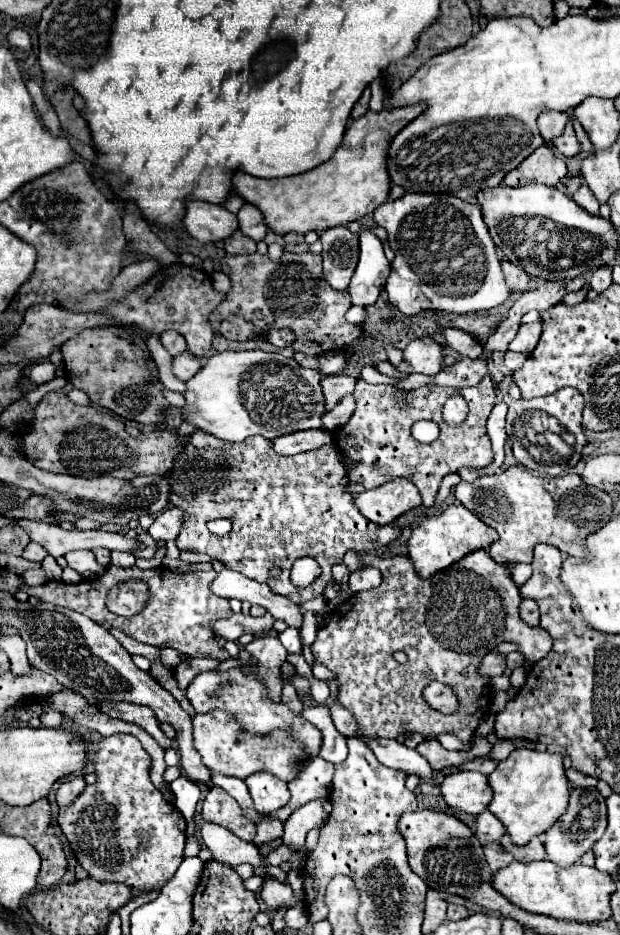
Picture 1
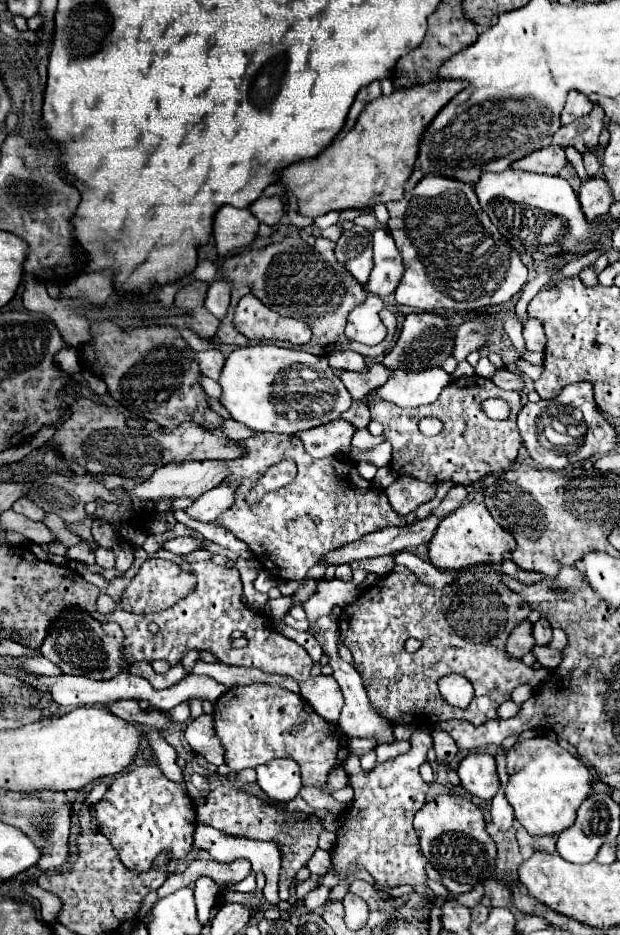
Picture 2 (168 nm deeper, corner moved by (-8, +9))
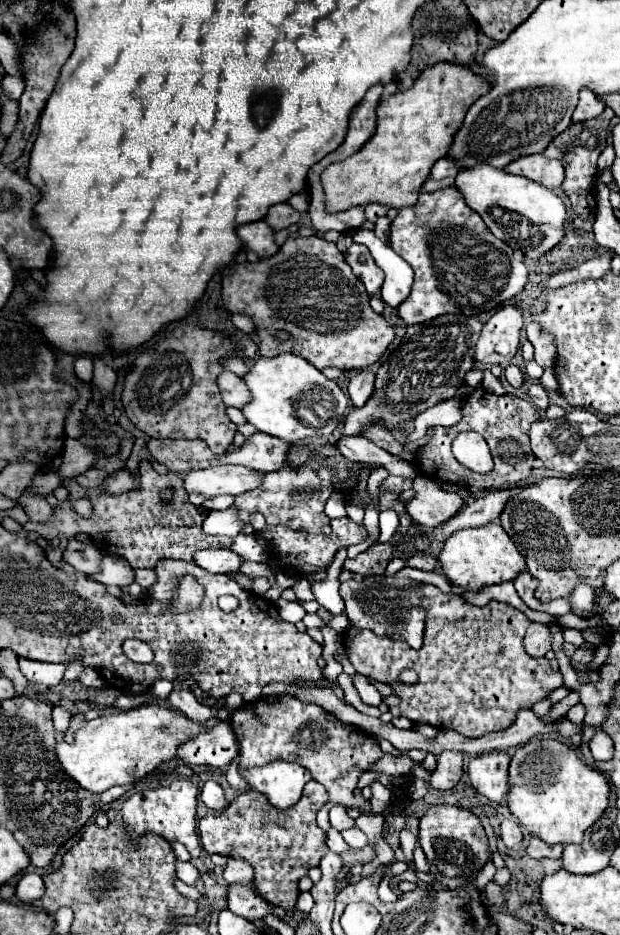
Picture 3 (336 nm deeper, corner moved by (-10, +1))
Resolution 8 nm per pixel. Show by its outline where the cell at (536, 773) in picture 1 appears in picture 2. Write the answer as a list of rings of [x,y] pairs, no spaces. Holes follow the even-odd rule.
[[[548,737],[516,743],[506,753],[506,799],[530,835],[558,835],[576,819],[576,809],[590,795],[592,775],[586,765]]]

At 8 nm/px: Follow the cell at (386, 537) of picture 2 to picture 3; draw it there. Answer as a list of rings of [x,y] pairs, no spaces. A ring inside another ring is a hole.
[[[518,485],[514,489],[506,489],[506,491],[492,491],[488,493],[484,499],[470,499],[466,503],[466,507],[452,517],[448,523],[440,525],[434,529],[434,539],[444,541],[446,535],[450,537],[452,533],[456,533],[458,529],[468,529],[468,527],[482,527],[486,523],[498,521],[502,507],[508,503],[510,495],[516,493],[516,489],[522,489],[524,485]]]

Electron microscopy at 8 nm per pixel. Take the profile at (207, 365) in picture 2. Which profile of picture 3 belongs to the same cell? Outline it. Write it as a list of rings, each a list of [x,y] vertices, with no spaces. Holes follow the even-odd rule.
[[[222,371],[218,377],[218,387],[222,393],[222,399],[228,407],[242,409],[242,403],[250,401],[250,391],[246,391],[246,383],[242,383],[240,377],[236,377],[230,371]]]

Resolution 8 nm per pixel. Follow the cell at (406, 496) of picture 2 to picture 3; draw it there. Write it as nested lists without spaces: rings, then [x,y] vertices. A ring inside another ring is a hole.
[[[418,477],[414,481],[414,489],[416,497],[406,503],[406,509],[416,523],[428,529],[440,527],[442,523],[450,521],[466,505],[466,501],[458,493],[444,491],[426,477]]]

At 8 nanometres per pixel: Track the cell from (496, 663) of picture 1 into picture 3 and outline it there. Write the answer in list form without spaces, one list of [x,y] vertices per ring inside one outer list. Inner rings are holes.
[[[530,623],[528,631],[526,631],[526,637],[524,637],[526,653],[532,655],[532,657],[544,657],[546,651],[550,651],[550,643],[552,643],[550,625]]]

